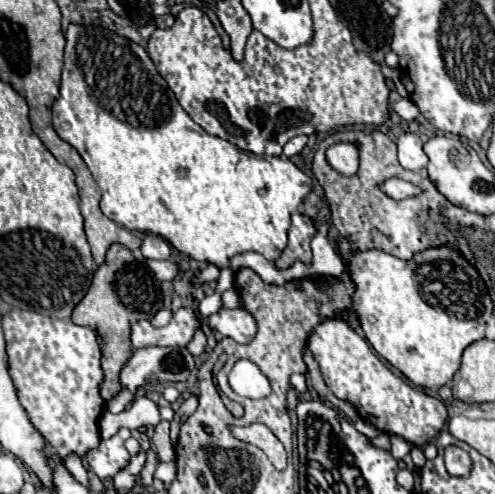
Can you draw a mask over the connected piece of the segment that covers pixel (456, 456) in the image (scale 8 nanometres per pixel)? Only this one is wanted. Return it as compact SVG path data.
M448 446L446 448L444 462L446 462L446 470L452 476L468 476L470 474L470 468L472 468L470 456L468 456L468 452L464 452L458 446Z

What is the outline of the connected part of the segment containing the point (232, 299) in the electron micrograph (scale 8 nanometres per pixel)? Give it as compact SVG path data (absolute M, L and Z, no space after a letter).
M232 288L232 290L222 292L222 304L224 304L224 308L240 308L242 300L240 300L238 292L234 292L234 288Z

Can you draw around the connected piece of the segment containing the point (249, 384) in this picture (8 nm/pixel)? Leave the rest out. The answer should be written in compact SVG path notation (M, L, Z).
M246 364L246 366L232 370L232 374L228 378L232 390L240 396L246 396L246 398L264 398L264 396L268 396L270 394L268 378L254 364Z

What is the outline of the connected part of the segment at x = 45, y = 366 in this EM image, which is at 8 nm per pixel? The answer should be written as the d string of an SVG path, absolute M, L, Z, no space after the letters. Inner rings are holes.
M10 310L4 314L2 330L6 338L8 372L34 428L62 460L66 460L68 454L84 458L86 452L98 448L98 422L106 400L100 396L104 372L100 366L102 350L94 330L78 326L72 320L54 320L30 310Z

